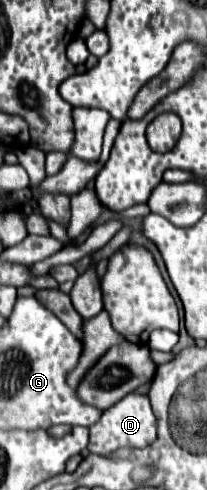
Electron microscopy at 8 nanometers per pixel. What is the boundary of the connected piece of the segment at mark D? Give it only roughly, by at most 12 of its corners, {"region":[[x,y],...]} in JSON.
{"region":[[132,392],[90,426],[88,450],[144,448],[158,436],[148,396]]}

